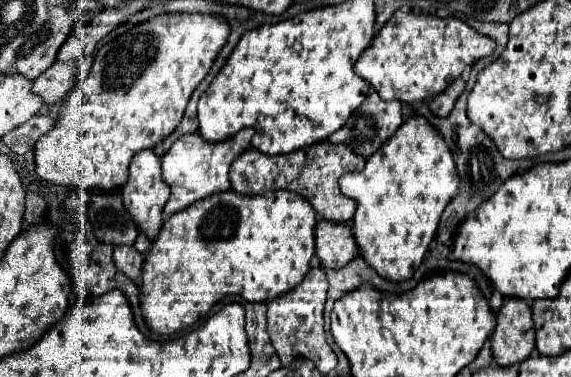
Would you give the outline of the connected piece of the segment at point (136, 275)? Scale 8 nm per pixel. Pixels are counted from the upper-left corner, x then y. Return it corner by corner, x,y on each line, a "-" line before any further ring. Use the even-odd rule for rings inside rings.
116,246
114,248
114,262
128,278
132,278
134,282
140,280
144,256
134,246

